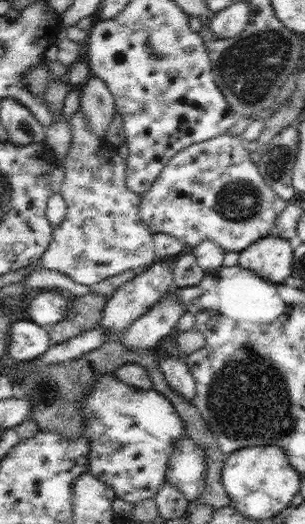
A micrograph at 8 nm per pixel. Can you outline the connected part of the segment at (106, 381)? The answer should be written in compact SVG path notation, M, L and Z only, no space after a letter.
M111 373L103 374L93 383L82 400L82 411L85 434L89 436L91 446L87 453L88 474L107 482L107 486L111 486L115 496L121 500L136 503L155 498L159 487L163 487L163 481L167 481L166 465L173 453L174 443L179 443L179 439L186 434L185 424L171 402L153 388L134 388Z

